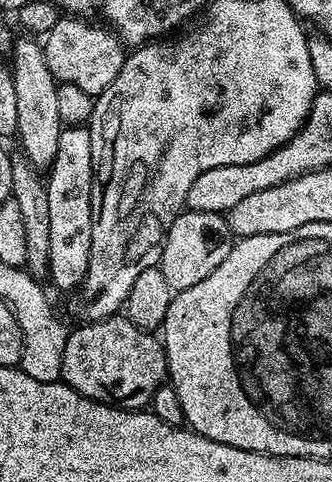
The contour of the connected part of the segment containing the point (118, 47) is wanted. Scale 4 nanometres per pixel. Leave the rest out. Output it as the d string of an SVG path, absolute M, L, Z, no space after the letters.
M60 16L42 43L45 64L49 64L49 72L53 72L56 82L74 84L76 88L81 88L81 92L89 92L93 96L98 96L105 88L109 88L123 67L124 43L119 41L119 35L114 29L95 20Z

